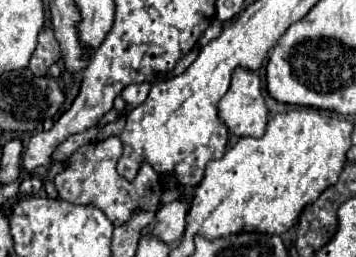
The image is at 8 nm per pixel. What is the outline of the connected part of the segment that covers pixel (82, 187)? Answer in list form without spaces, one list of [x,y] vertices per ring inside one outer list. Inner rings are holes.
[[[107,137],[103,141],[93,141],[93,143],[79,147],[65,163],[65,169],[61,173],[57,173],[57,177],[55,177],[55,187],[59,191],[59,197],[69,203],[75,203],[75,205],[99,207],[111,219],[111,223],[115,227],[127,223],[135,209],[155,211],[159,205],[159,197],[163,193],[159,175],[145,161],[139,167],[137,179],[125,181],[115,169],[117,161],[121,159],[121,153],[123,153],[123,143],[119,137]]]

